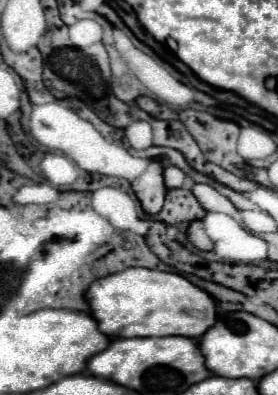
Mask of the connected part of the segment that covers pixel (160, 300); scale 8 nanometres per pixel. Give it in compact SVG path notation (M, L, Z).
M124 269L96 279L84 293L98 329L108 337L164 337L182 335L198 339L216 321L214 299L178 273L154 269Z

